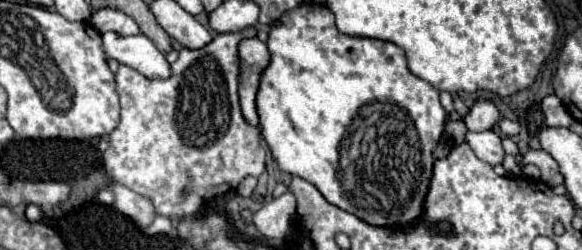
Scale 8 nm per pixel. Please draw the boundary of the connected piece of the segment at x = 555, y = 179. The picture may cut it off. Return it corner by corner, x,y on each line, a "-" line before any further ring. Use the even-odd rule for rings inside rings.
529,150
529,152
521,154
519,166
527,166
527,164
535,164
541,170
541,180
547,182
549,186
563,184
563,178
559,174
557,162
547,152
543,152
543,150

